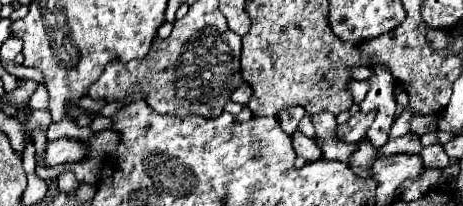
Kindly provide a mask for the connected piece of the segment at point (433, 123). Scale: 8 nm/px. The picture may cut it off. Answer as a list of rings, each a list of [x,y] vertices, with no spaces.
[[[415,116],[411,120],[411,126],[413,126],[413,132],[417,132],[417,134],[431,132],[437,128],[437,116]]]

